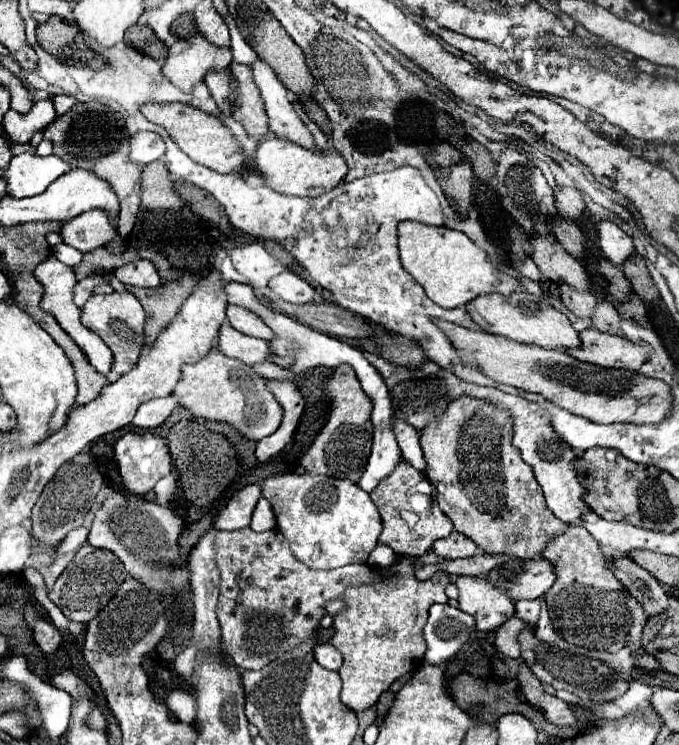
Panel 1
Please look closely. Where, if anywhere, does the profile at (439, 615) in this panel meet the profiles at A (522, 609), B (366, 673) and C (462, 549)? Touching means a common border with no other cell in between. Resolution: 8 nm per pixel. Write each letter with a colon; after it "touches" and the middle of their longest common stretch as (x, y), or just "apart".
A: apart
B: touches (424, 625)
C: apart

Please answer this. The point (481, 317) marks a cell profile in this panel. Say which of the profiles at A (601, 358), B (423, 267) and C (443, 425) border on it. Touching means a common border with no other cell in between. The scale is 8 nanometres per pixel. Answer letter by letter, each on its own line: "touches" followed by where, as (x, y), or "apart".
A: touches (579, 343)
B: touches (493, 292)
C: apart

